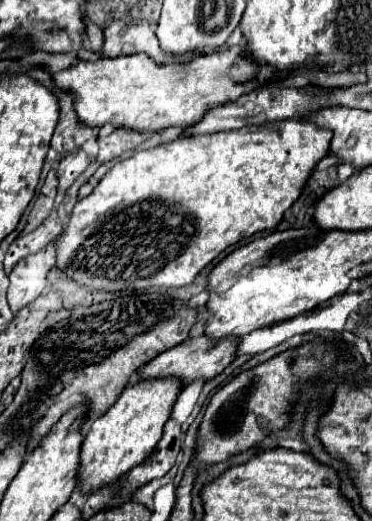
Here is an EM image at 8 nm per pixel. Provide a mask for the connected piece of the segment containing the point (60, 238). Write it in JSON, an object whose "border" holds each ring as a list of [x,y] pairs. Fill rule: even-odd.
{"border":[[[284,120],[284,122],[272,122],[272,124],[282,124],[282,128],[270,128],[270,126],[248,126],[248,128],[240,128],[240,130],[232,130],[232,132],[214,132],[214,134],[206,134],[206,136],[186,136],[186,138],[176,138],[174,142],[168,144],[160,144],[156,148],[150,150],[140,150],[134,156],[118,162],[100,182],[98,186],[92,190],[92,194],[88,194],[86,198],[82,198],[76,206],[74,212],[70,216],[68,226],[56,236],[56,268],[72,282],[80,284],[80,286],[88,286],[94,290],[104,290],[104,292],[120,292],[120,290],[144,290],[144,288],[154,288],[154,286],[166,286],[166,288],[178,288],[178,286],[186,286],[192,284],[194,276],[208,264],[212,262],[220,252],[224,252],[228,246],[238,244],[244,238],[250,238],[256,232],[262,230],[270,230],[274,228],[284,212],[296,202],[296,198],[300,196],[312,168],[322,160],[320,154],[324,154],[324,146],[328,146],[328,138],[332,138],[332,134],[328,134],[328,130],[320,130],[320,126],[308,126],[308,122],[292,122],[292,120]]]}

